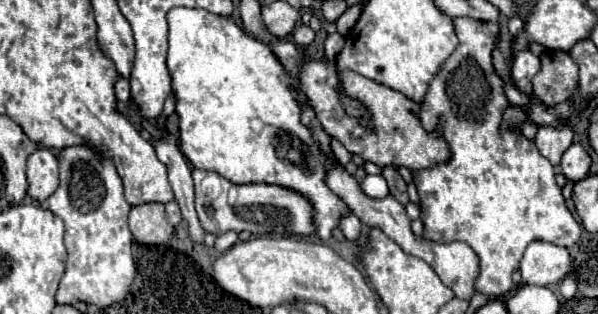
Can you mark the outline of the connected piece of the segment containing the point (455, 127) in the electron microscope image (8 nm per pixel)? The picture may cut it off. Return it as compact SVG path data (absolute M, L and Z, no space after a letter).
M469 17L453 19L455 33L459 39L457 49L443 63L439 73L433 77L425 97L421 99L415 117L427 131L439 129L441 137L449 145L449 159L437 163L431 169L413 171L413 179L419 191L421 221L425 219L423 235L427 241L435 243L467 243L479 257L479 275L475 279L475 293L491 297L503 297L513 289L511 275L519 269L523 251L533 241L545 241L559 247L571 247L581 237L581 225L567 209L561 195L561 187L555 183L555 167L539 153L533 141L529 141L519 129L503 129L503 113L511 107L505 91L503 79L493 69L493 49L497 47L497 37L501 25L493 21L475 21Z

